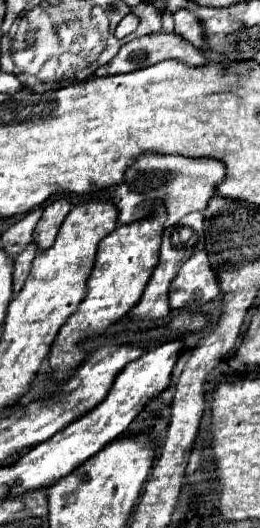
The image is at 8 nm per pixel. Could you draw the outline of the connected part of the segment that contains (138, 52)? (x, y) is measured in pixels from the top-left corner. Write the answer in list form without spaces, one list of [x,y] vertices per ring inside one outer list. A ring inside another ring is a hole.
[[[156,32],[146,34],[142,38],[134,38],[120,48],[120,52],[104,66],[96,70],[96,76],[112,76],[112,74],[128,74],[162,60],[176,58],[186,62],[188,66],[204,66],[206,58],[200,48],[192,42],[184,40],[180,34]]]

